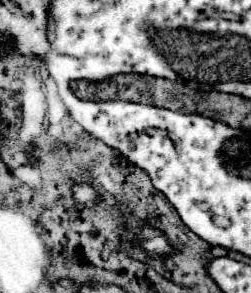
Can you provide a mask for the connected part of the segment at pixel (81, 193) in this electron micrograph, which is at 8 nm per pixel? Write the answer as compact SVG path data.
M77 185L73 187L73 197L79 201L79 203L93 203L97 199L97 193L91 189L91 185Z

